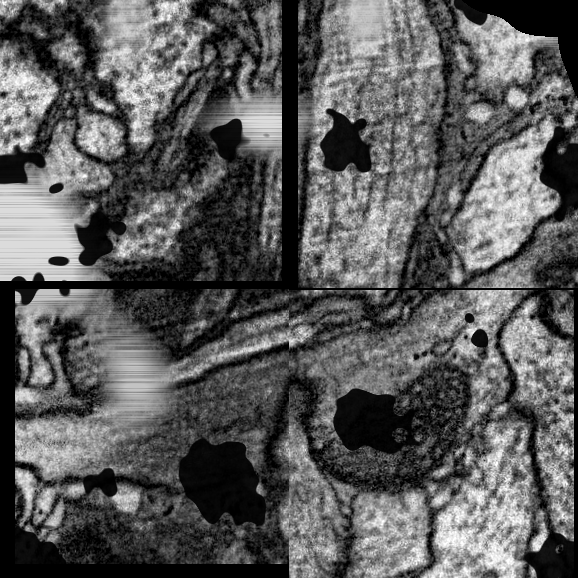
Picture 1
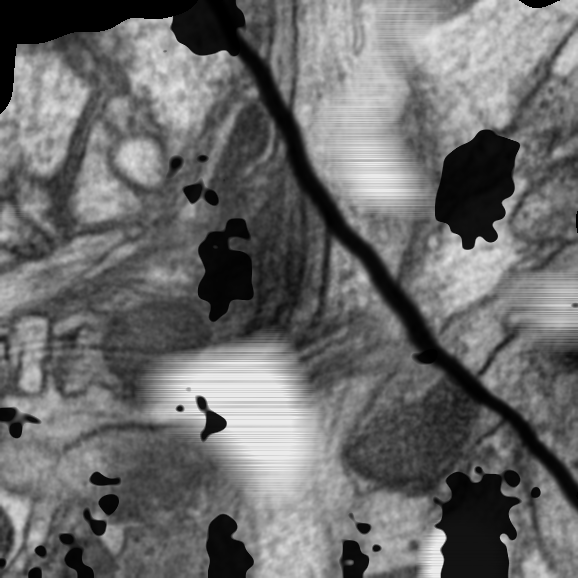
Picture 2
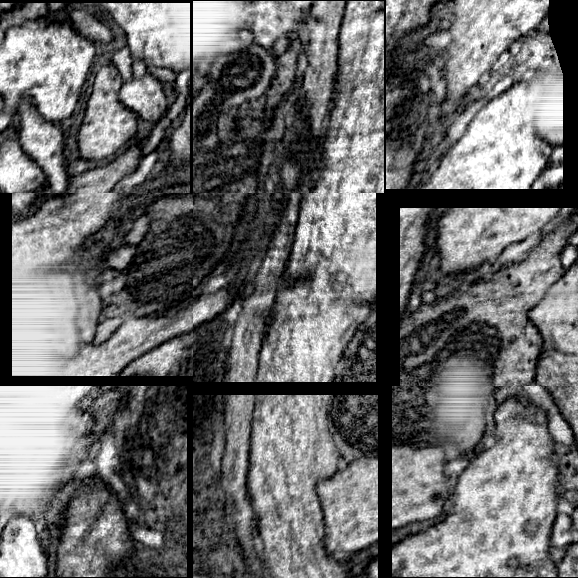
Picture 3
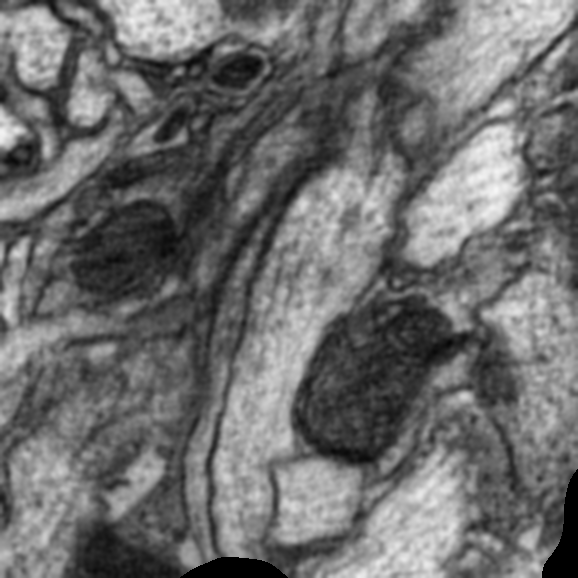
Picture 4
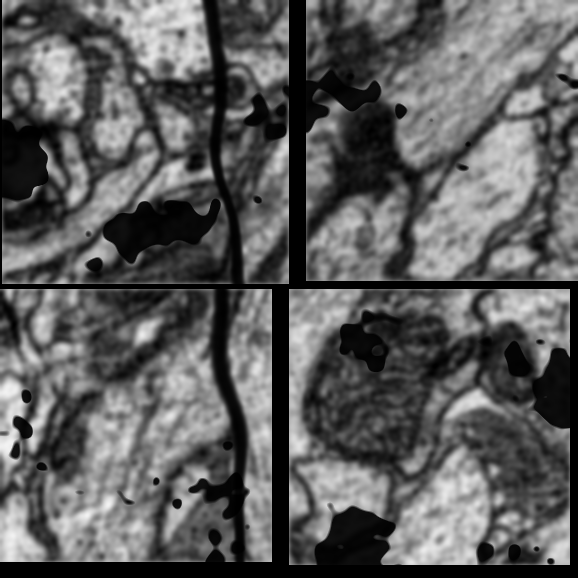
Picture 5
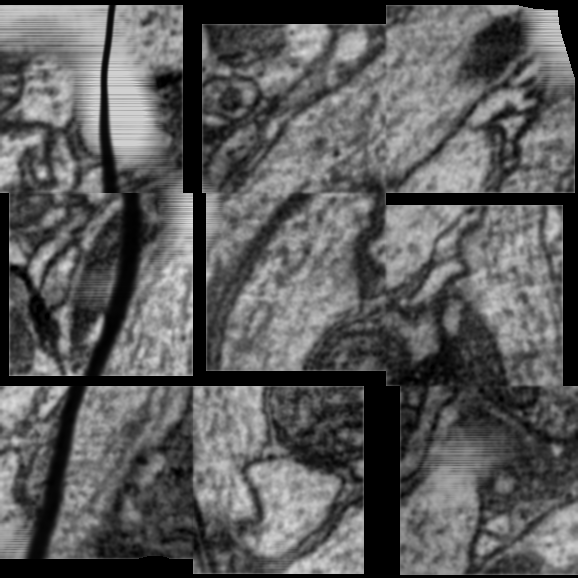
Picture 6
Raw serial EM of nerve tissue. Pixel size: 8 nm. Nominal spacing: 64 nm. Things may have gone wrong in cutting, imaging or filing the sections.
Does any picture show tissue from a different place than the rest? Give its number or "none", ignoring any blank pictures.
none

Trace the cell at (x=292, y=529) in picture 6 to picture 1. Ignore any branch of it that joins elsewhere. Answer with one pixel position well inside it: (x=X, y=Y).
(x=390, y=532)

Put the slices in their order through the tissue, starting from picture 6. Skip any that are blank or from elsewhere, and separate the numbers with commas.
6, 5, 4, 3, 2, 1

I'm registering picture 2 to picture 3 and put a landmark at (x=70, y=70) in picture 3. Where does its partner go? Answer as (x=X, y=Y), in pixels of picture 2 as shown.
(x=61, y=115)

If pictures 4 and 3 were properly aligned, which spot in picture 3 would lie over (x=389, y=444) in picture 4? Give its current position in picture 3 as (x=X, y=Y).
(x=455, y=431)

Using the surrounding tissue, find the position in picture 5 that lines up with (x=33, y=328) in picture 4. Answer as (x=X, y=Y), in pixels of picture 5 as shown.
(x=53, y=357)

